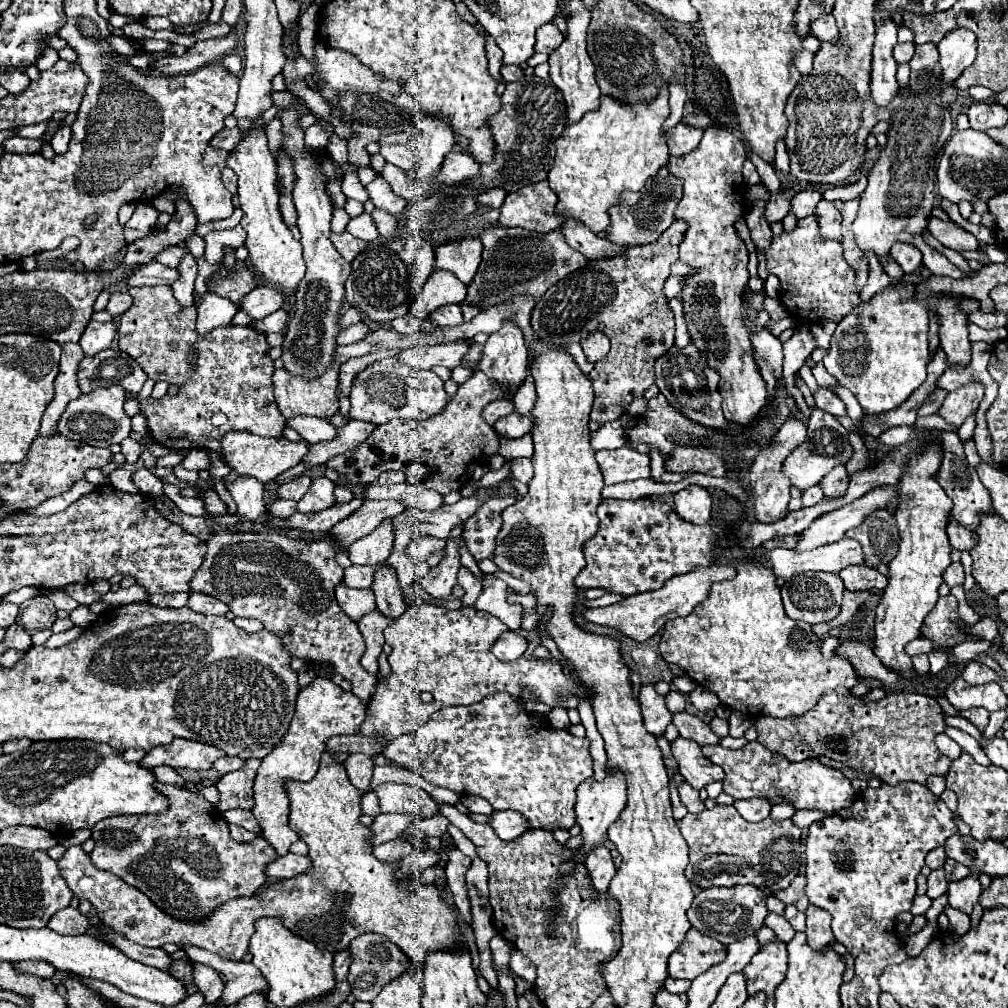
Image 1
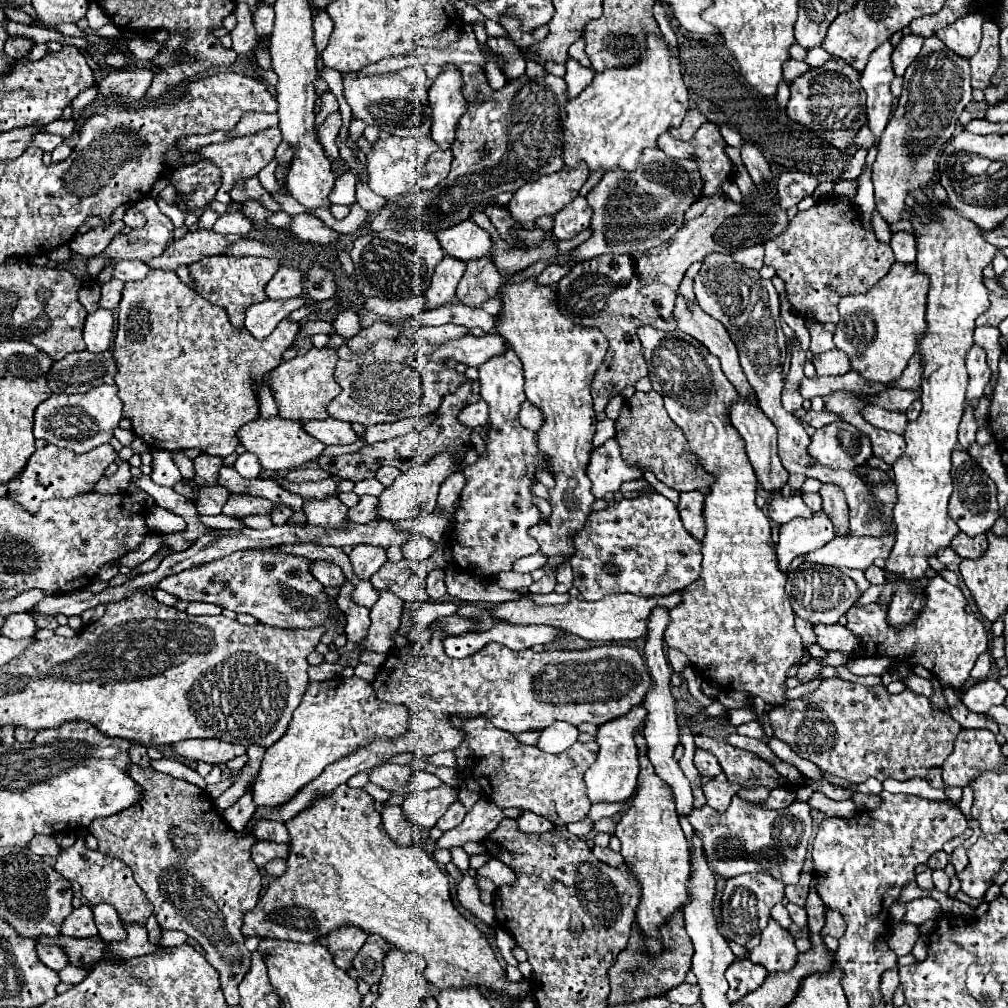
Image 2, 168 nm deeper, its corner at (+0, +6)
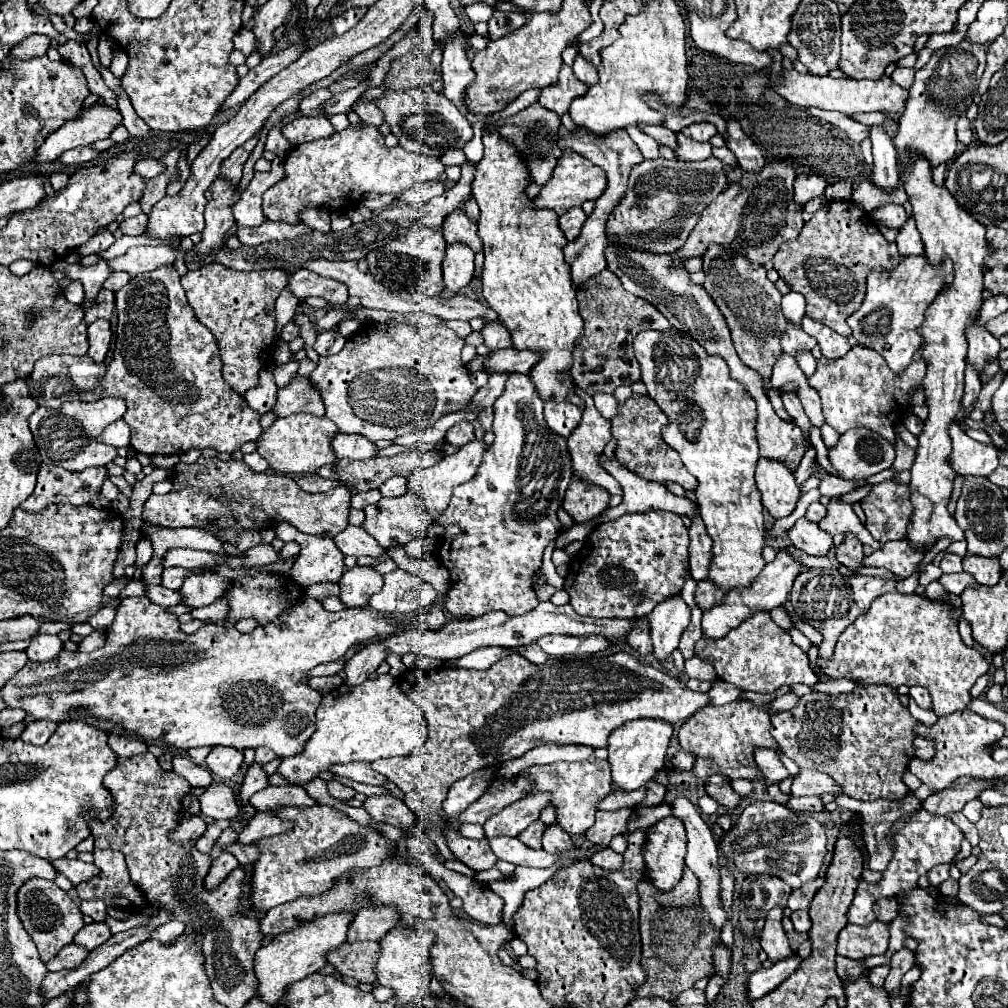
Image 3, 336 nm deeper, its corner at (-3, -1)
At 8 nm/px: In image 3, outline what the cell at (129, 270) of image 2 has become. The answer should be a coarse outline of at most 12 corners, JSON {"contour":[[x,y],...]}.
{"contour":[[113,272],[103,288],[117,290],[131,280],[127,272]]}

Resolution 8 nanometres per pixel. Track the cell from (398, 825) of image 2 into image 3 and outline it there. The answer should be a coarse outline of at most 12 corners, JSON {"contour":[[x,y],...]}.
{"contour":[[369,796],[363,808],[373,820],[409,830],[415,814],[393,796]]}

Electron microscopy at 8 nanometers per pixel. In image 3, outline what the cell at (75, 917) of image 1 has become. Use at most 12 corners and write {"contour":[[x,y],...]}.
{"contour":[[103,922],[77,932],[75,944],[95,950],[111,938]]}

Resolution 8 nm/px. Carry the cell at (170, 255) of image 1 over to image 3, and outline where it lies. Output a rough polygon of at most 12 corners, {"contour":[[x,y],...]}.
{"contour":[[105,260],[95,266],[53,264],[71,280],[83,282],[81,308],[95,300],[101,284],[111,274]]}

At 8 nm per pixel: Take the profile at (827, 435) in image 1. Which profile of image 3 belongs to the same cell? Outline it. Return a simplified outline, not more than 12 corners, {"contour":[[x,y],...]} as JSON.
{"contour":[[853,428],[829,450],[845,480],[889,470],[895,446]]}

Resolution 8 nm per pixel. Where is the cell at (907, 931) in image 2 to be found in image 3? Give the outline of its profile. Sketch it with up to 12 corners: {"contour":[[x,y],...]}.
{"contour":[[890,963],[875,967],[868,976],[875,988],[883,987]]}

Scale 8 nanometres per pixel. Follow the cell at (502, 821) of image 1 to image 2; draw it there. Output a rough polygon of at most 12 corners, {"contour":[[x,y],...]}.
{"contour":[[530,811],[516,819],[520,833],[546,833],[554,829],[548,819]]}

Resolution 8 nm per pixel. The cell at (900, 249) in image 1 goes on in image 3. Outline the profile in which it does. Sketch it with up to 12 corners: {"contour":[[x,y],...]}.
{"contour":[[909,218],[895,238],[901,256],[923,254],[923,240]]}

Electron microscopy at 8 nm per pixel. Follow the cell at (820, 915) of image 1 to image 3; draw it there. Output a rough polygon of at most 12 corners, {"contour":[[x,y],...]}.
{"contour":[[847,924],[837,952],[853,960],[885,954],[889,928]]}

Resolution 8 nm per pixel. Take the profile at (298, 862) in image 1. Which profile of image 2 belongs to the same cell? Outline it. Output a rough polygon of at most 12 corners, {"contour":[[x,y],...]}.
{"contour":[[258,841],[252,859],[260,869],[274,859],[288,859],[290,845]]}

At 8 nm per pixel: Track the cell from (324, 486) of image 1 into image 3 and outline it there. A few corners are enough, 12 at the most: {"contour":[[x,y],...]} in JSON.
{"contour":[[347,526],[335,536],[345,556],[383,556],[363,528]]}

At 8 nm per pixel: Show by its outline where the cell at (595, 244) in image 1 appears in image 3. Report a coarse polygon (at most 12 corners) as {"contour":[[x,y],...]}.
{"contour":[[571,208],[559,218],[567,240],[575,240],[587,220],[583,208]]}

